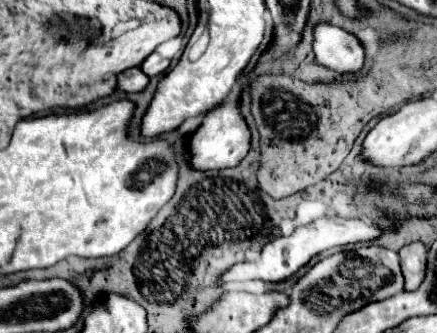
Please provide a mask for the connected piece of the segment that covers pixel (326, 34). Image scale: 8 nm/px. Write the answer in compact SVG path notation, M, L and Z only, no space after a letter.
M319 24L315 28L313 52L319 64L339 74L357 74L365 64L359 38L331 24Z

